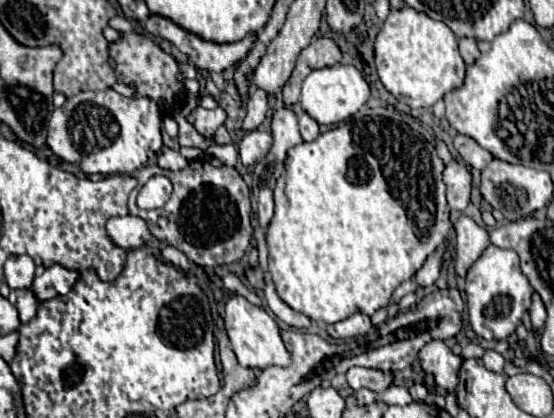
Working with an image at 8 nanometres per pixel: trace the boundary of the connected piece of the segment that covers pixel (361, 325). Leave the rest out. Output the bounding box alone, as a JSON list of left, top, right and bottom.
[327,312,371,340]

